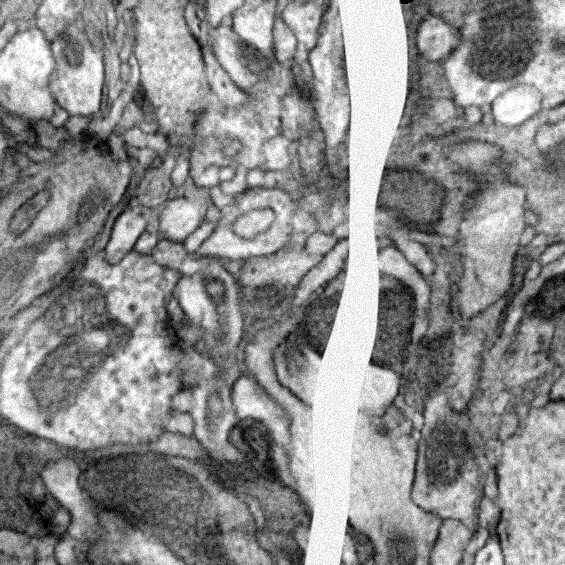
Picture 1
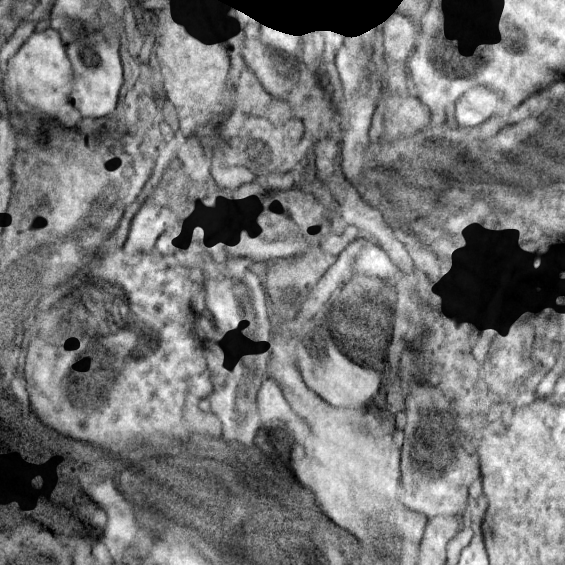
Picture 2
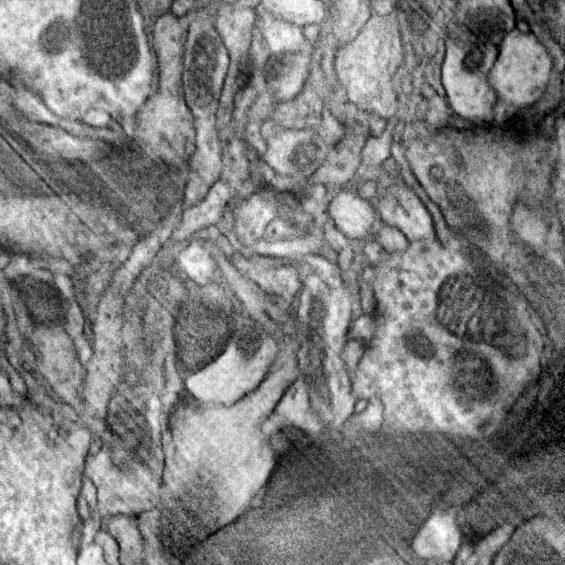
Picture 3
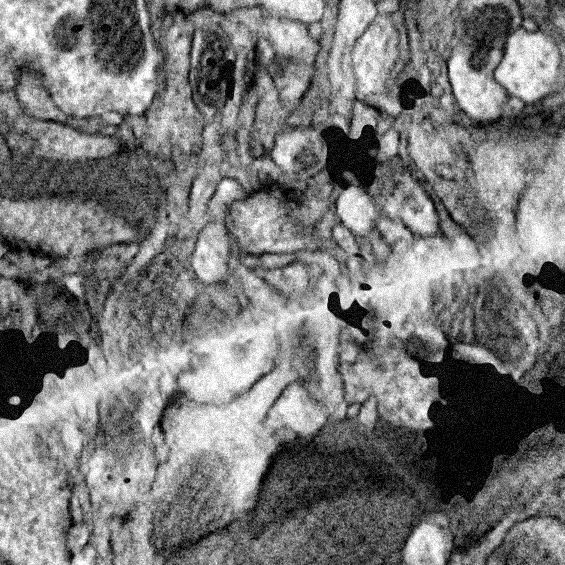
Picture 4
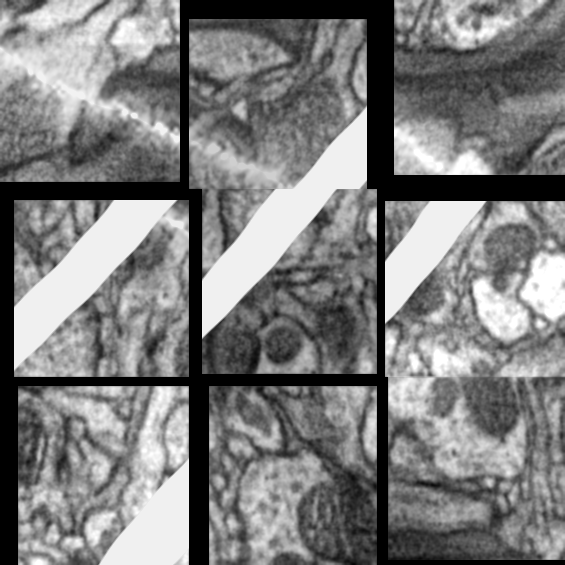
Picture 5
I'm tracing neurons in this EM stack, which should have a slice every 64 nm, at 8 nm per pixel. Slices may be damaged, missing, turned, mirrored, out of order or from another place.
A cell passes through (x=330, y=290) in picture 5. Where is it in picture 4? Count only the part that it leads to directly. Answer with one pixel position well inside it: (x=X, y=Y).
(x=292, y=280)

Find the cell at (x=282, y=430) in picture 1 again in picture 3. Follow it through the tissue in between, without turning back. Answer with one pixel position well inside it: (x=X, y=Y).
(x=294, y=410)

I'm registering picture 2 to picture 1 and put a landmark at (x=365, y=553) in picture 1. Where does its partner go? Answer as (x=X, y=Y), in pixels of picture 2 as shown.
(x=351, y=552)

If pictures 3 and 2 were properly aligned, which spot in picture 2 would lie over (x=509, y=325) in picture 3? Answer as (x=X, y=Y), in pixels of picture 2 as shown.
(x=55, y=325)

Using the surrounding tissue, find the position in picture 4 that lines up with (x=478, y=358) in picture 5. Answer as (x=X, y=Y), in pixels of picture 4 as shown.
(x=455, y=138)

